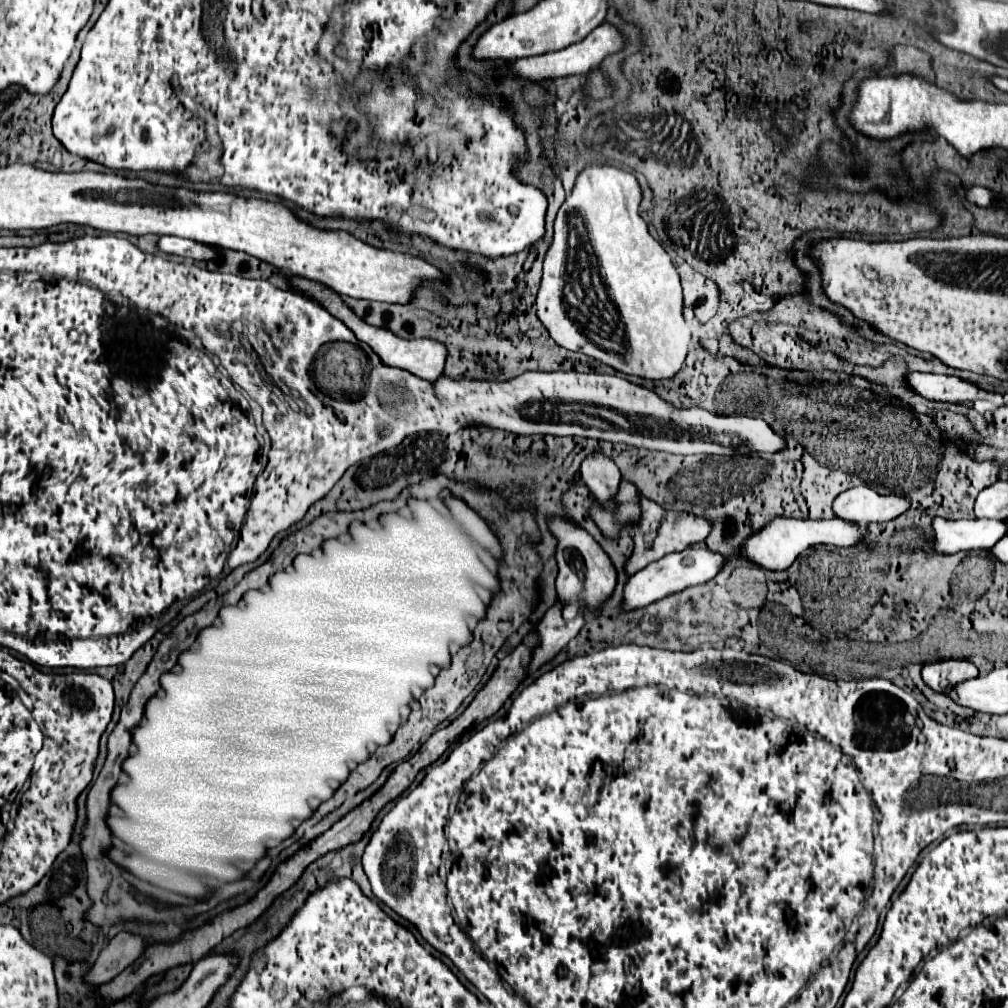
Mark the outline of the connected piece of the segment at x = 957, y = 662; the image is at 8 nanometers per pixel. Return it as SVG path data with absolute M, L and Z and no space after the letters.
M942 659L936 663L926 663L922 669L924 683L934 691L950 691L954 683L964 683L976 675L976 665L966 659Z

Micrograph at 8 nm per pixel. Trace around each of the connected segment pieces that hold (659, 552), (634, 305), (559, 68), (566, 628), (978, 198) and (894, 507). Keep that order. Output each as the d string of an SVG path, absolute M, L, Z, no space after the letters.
M642 495L638 499L640 499L642 519L638 521L638 525L632 523L632 527L630 527L630 535L636 543L636 547L634 547L630 561L624 565L628 575L634 575L636 571L644 569L652 561L658 561L660 557L668 555L672 551L682 551L690 543L706 539L706 535L710 533L710 521L706 521L702 517L694 517L694 515L688 515L688 513L678 513L678 511L666 511L660 505L656 505L654 501L642 497Z
M598 161L588 163L578 173L572 193L562 203L562 207L556 215L556 221L554 221L554 241L544 259L544 275L542 275L542 285L540 285L538 299L536 299L536 313L538 313L538 319L544 323L544 327L548 329L548 333L552 335L552 339L564 349L584 353L584 355L588 355L604 365L610 365L622 373L628 373L628 375L638 375L638 377L646 377L646 379L670 379L678 373L678 369L682 367L682 363L686 359L686 351L688 351L688 343L690 343L690 329L682 317L682 287L680 287L678 273L676 273L666 249L650 235L648 223L640 217L640 203L642 203L642 189L640 189L638 179L632 173L616 169L614 165L610 165L606 161L604 163L598 163Z
M602 23L580 43L574 43L574 45L570 45L566 49L560 49L560 51L544 53L544 55L538 55L538 57L524 57L524 59L514 61L512 71L516 75L526 77L526 79L558 79L558 77L564 77L564 75L586 75L592 67L602 63L604 57L624 51L626 45L628 45L628 41L624 39L624 35L620 33L618 27L614 27L612 23Z
M560 603L548 609L548 613L540 619L536 625L538 635L538 647L530 653L530 663L526 665L528 675L538 671L544 663L548 663L572 637L578 635L578 631L584 627L584 619L578 617L574 621L564 621Z
M972 187L966 191L966 201L974 201L980 207L988 207L994 199L994 193L984 189L984 187Z
M854 487L840 493L834 503L832 511L836 517L856 523L878 523L890 521L902 515L908 509L910 501L898 495L878 495L870 487Z

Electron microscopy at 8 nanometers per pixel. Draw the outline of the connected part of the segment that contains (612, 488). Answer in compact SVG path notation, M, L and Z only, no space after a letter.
M594 453L588 459L584 459L580 477L584 485L592 491L596 503L602 503L606 509L612 509L612 511L616 509L614 495L618 493L622 475L614 461L610 461L600 453Z

